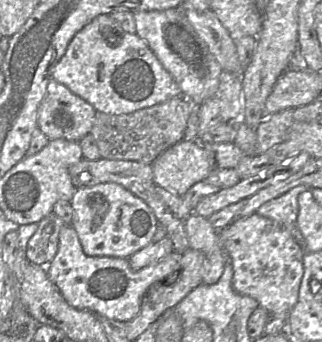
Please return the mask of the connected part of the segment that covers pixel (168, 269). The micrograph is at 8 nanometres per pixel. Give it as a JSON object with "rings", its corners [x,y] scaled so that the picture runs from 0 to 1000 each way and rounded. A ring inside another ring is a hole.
{"rings":[[[202,658],[183,678],[177,740],[143,784],[152,816],[217,895],[339,933],[398,942],[432,918],[444,868],[466,857],[466,845],[494,845],[543,813],[543,801],[559,792],[565,746],[537,731],[488,766],[413,789],[391,754],[267,746],[236,673]]]}

